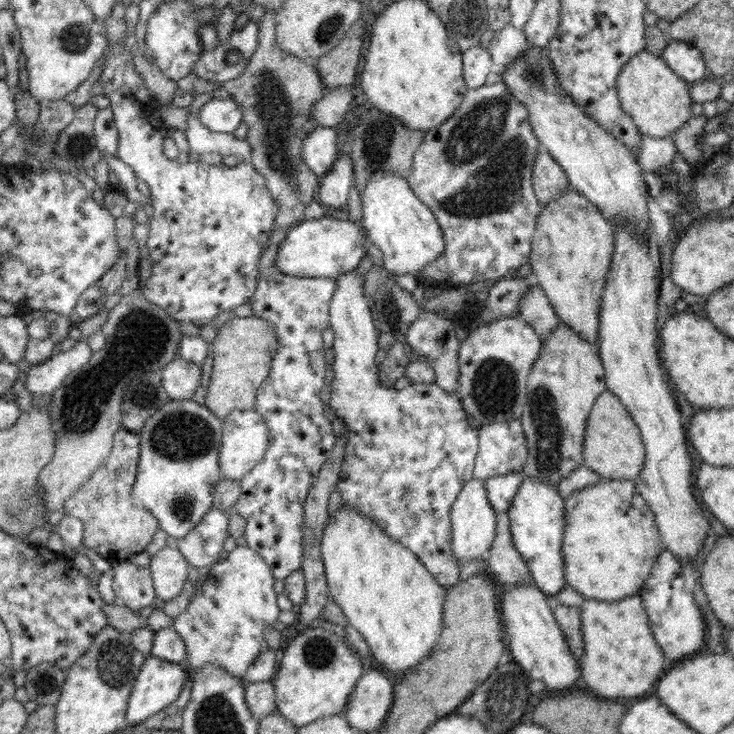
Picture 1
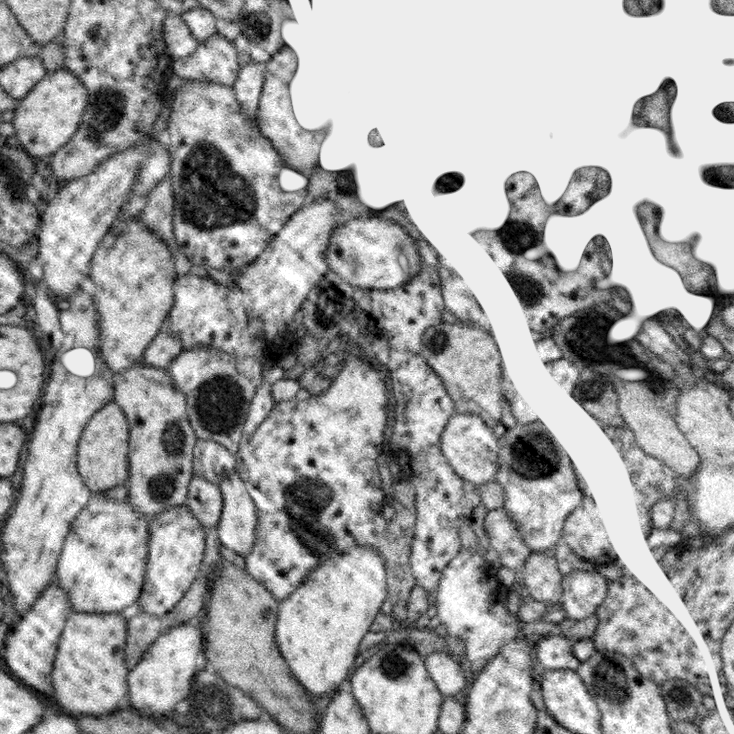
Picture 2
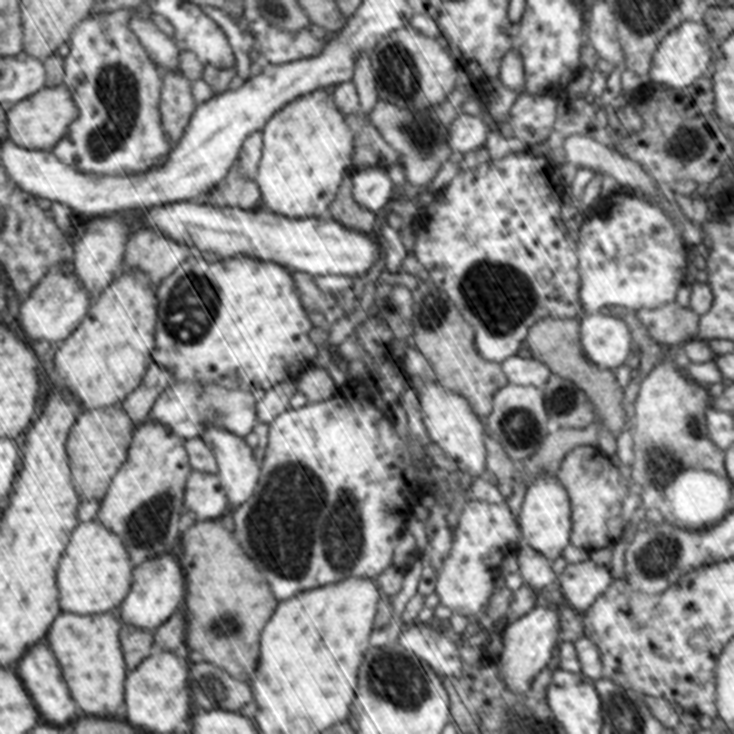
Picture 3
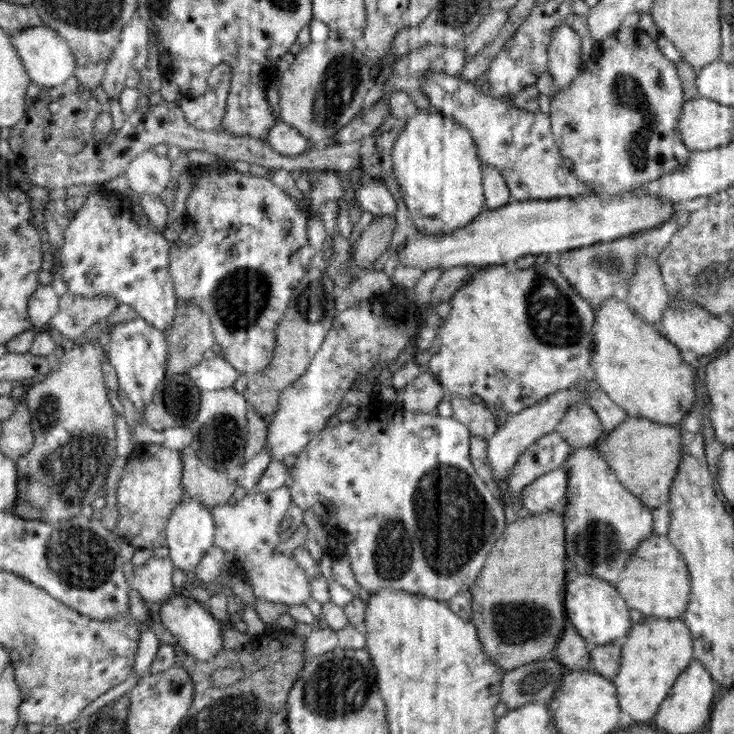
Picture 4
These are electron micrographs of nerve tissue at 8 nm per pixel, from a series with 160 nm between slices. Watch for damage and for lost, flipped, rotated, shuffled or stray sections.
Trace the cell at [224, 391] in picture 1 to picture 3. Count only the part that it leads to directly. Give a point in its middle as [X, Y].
[440, 333]

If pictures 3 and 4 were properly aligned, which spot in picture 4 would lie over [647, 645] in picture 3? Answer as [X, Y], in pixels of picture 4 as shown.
[86, 645]

